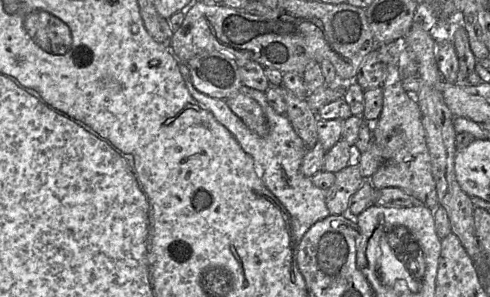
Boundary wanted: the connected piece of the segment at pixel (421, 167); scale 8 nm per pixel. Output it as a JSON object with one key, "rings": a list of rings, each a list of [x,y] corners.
{"rings":[[[404,38],[379,47],[382,60],[387,64],[387,76],[382,85],[383,108],[377,120],[367,120],[367,123],[382,149],[384,162],[372,175],[371,182],[375,189],[400,188],[433,211],[439,202],[420,107],[416,99],[410,98],[404,90],[399,76],[399,57],[405,49]]]}

